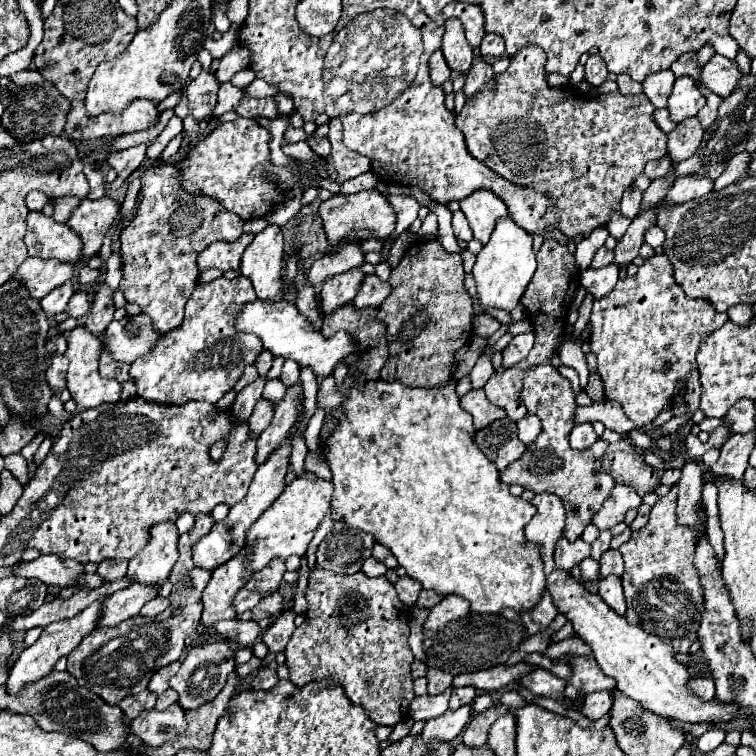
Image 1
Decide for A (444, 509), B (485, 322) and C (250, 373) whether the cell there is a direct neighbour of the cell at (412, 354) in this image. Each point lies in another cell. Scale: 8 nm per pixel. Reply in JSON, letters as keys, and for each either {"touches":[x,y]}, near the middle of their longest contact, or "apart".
{"A":{"touches":[414,387]},"B":{"touches":[472,324]},"C":"apart"}

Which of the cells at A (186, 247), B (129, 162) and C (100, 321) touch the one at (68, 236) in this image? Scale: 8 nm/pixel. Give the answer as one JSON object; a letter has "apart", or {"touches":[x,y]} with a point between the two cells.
{"A":"apart","B":"apart","C":"apart"}

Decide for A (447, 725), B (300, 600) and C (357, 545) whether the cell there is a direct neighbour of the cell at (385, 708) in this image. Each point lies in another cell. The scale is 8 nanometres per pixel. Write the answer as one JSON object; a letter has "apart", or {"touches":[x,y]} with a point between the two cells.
{"A":"apart","B":{"touches":[306,595]},"C":{"touches":[336,573]}}

